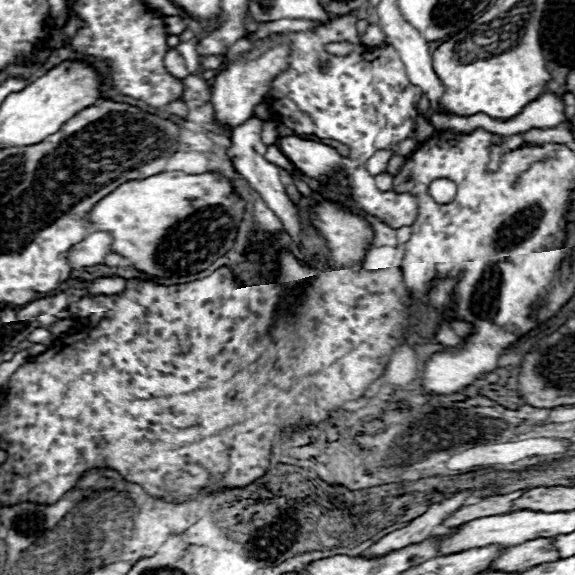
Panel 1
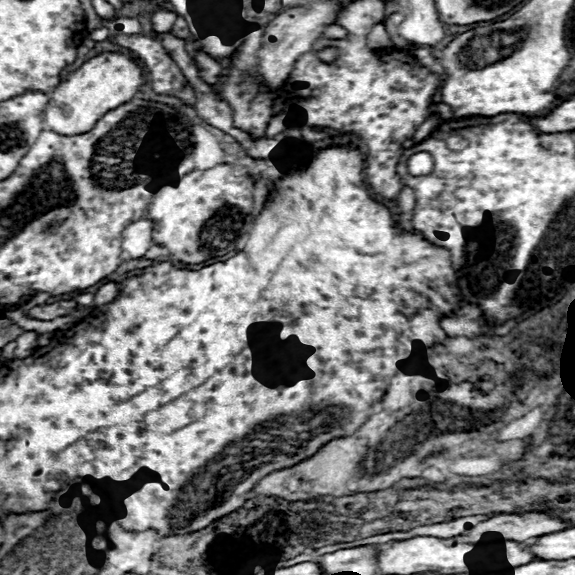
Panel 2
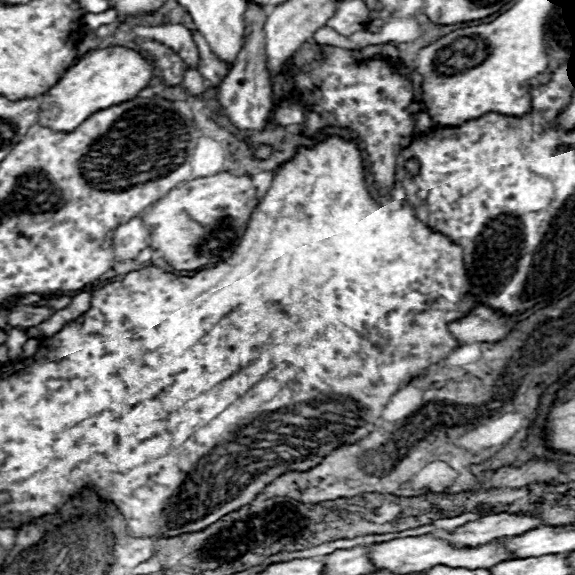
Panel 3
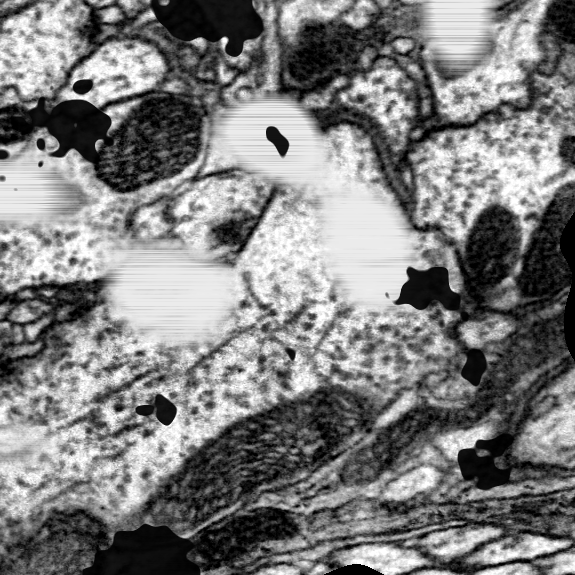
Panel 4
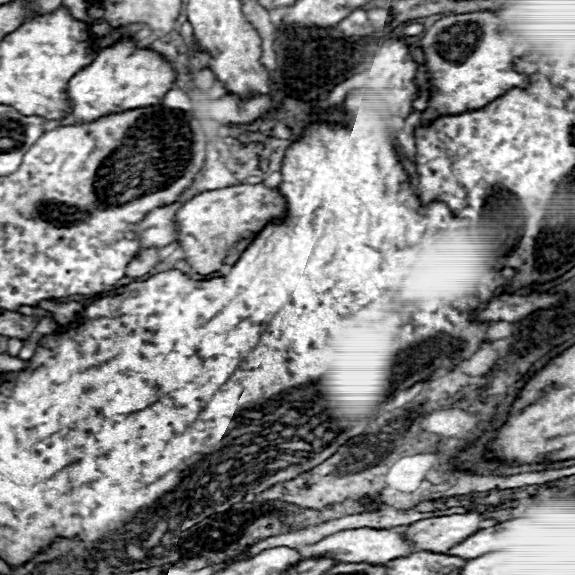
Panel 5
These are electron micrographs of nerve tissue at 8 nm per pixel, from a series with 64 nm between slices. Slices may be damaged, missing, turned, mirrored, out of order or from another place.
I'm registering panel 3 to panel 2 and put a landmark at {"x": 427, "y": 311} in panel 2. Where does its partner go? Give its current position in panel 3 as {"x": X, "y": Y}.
{"x": 430, "y": 315}

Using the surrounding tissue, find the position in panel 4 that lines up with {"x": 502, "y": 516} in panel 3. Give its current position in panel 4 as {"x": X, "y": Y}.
{"x": 491, "y": 520}

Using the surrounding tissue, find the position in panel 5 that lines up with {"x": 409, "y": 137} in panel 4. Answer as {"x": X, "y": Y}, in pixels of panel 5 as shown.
{"x": 414, "y": 122}

